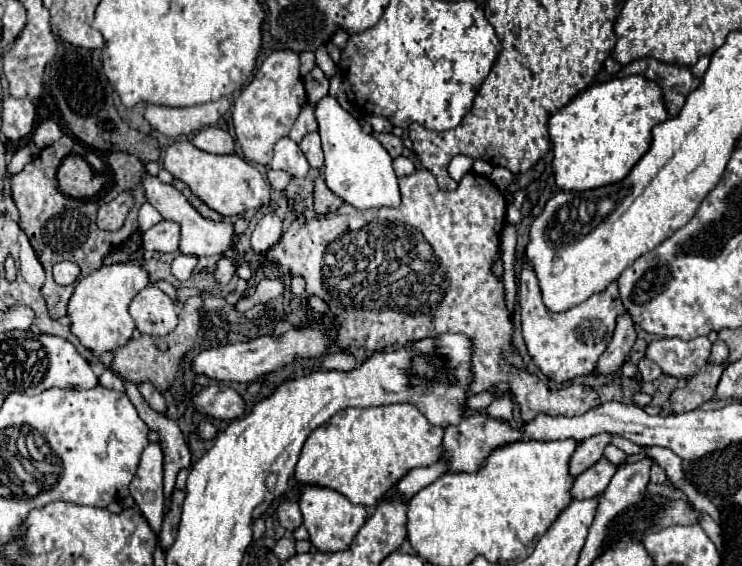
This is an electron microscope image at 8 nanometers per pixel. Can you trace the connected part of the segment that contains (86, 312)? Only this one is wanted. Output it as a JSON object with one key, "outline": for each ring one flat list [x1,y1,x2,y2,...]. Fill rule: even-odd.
{"outline":[[140,259,104,265,94,271,94,275,88,275,76,283,76,289,68,303,68,317,72,323,70,329,80,339,80,343,92,349,104,365,110,365,110,351,114,351,114,347,122,347,122,343,128,343,132,337,134,319,128,315,128,305,148,283,150,275]]}

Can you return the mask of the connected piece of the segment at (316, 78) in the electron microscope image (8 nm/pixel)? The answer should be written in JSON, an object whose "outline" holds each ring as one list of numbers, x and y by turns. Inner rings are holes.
{"outline":[[318,65,304,77,304,87,306,87,310,105,316,105,318,99,322,99,328,93,328,79]]}

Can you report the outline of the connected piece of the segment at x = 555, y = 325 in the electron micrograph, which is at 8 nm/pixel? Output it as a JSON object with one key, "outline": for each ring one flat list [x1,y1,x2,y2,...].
{"outline":[[522,255,518,302,522,311,522,335,528,353,538,365,538,369,558,385,562,385,562,381,572,381,596,373,598,357,606,351,612,339,616,317,624,311,624,305,618,295,618,283,614,281,610,283,610,287,600,293,594,293,584,303,562,313,552,313,542,301,538,277,526,255]]}

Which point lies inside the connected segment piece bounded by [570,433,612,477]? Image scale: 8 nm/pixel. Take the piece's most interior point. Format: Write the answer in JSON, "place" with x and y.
{"place":[588,452]}

